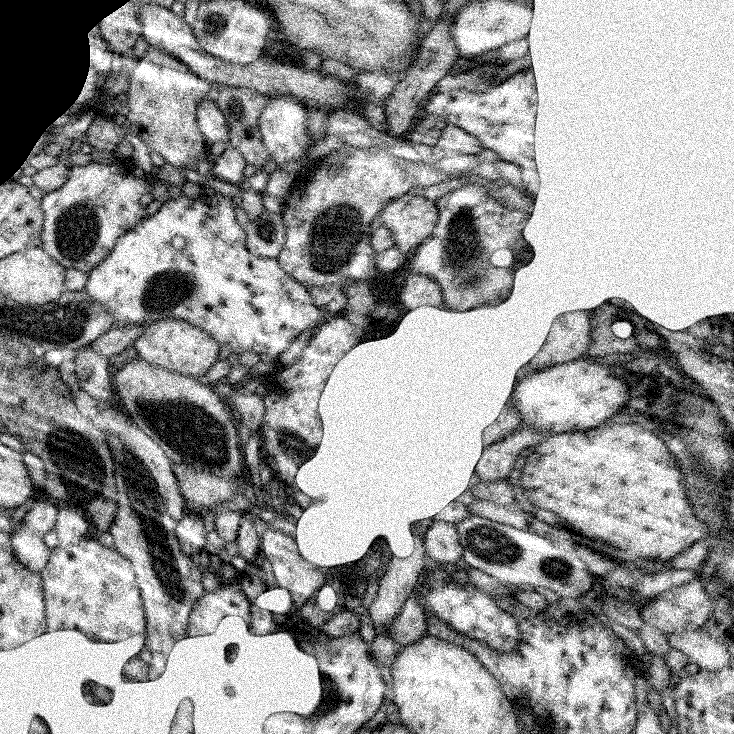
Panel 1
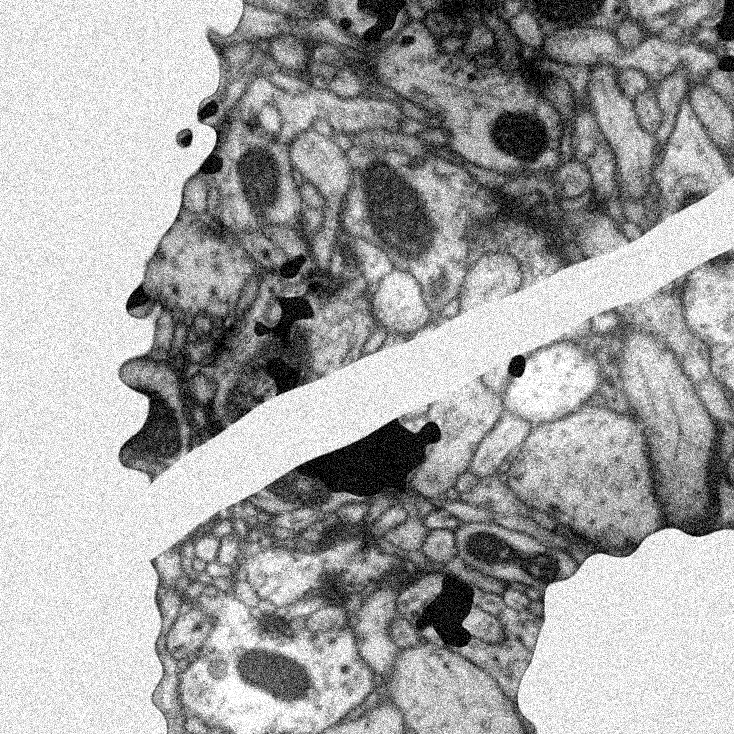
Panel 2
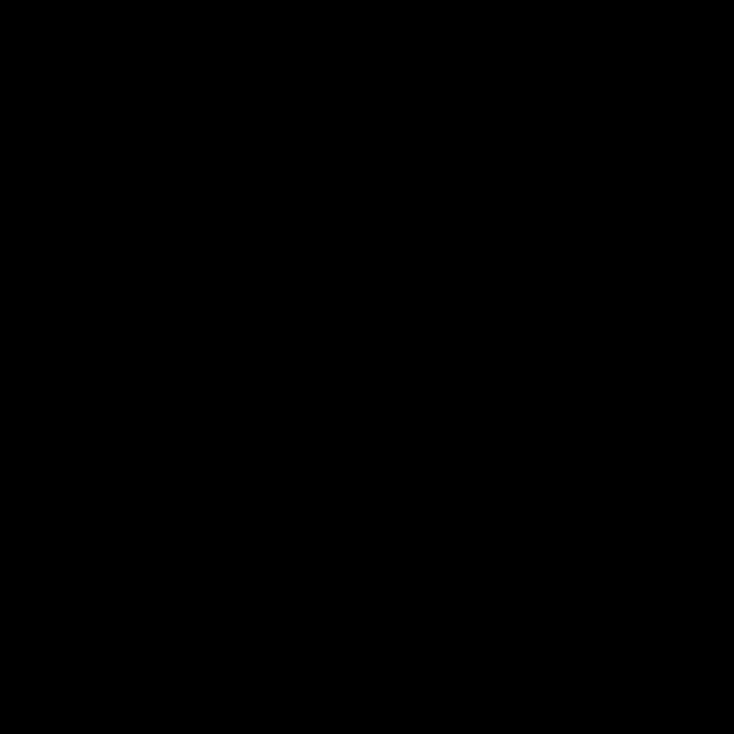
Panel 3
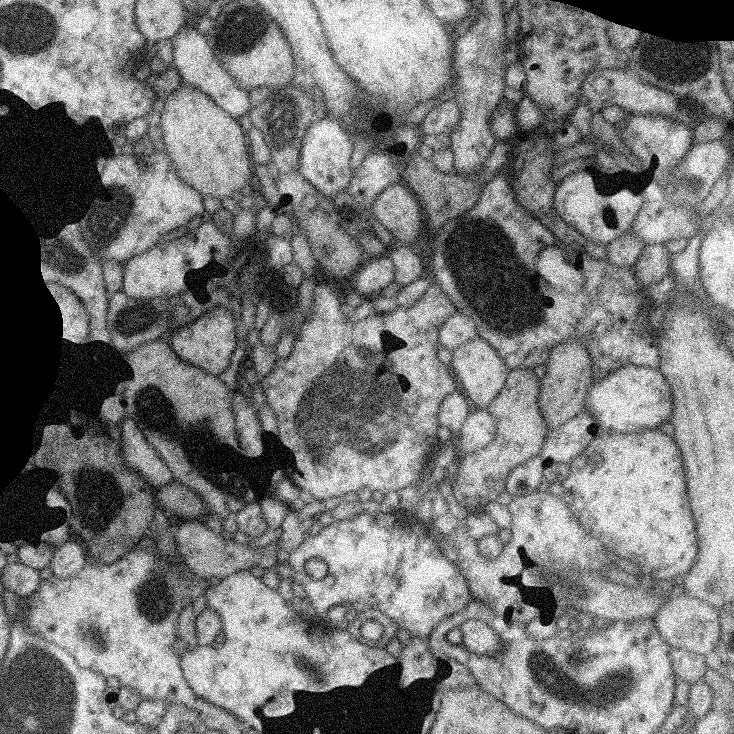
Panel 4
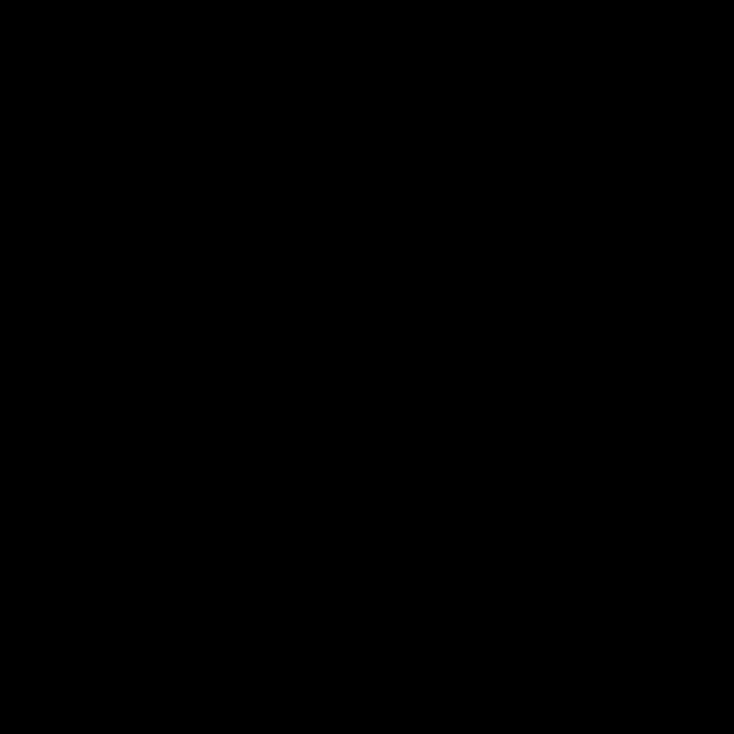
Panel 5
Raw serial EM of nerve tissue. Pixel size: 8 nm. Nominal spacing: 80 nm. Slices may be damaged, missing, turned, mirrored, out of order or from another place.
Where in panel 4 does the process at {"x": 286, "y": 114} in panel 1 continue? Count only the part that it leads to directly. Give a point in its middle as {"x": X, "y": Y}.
{"x": 325, "y": 163}

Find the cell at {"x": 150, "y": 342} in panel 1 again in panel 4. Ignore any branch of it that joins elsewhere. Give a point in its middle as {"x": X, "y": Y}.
{"x": 209, "y": 343}

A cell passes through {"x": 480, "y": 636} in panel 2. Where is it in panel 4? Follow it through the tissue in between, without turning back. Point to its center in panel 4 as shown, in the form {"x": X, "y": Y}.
{"x": 478, "y": 637}

